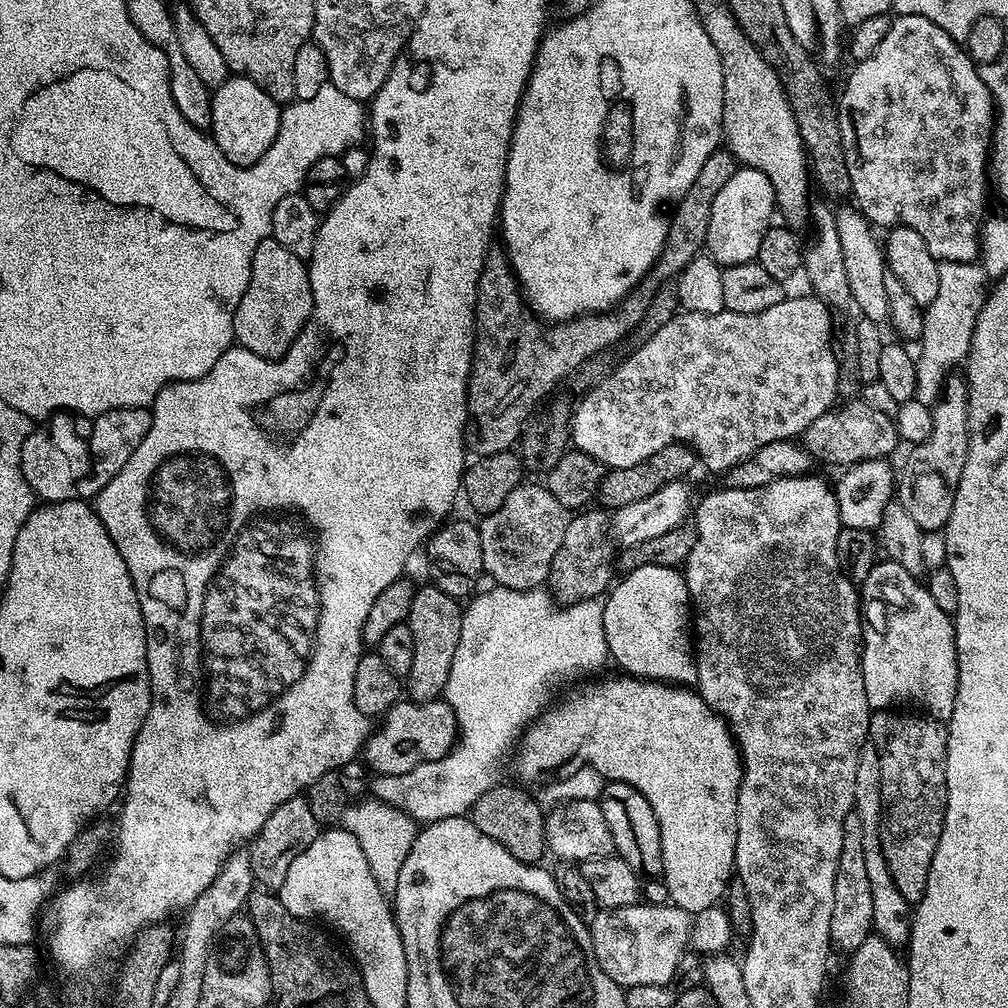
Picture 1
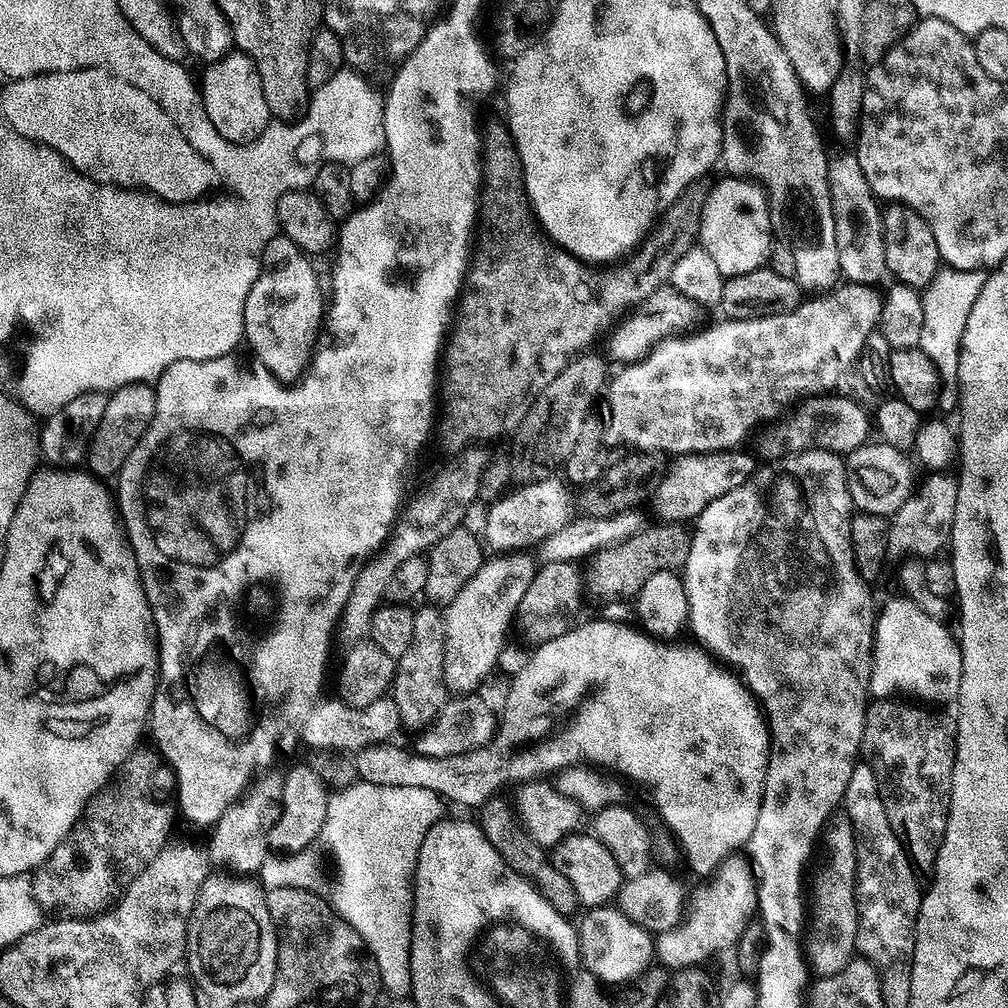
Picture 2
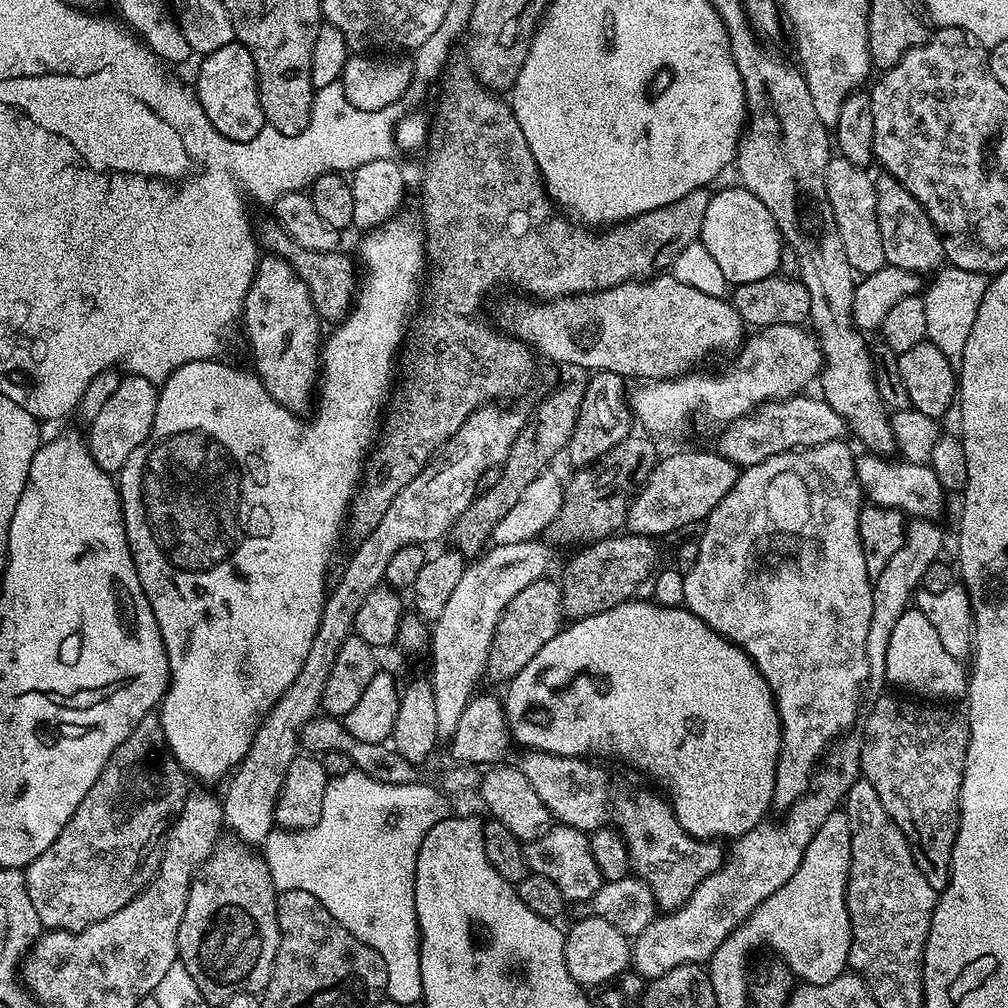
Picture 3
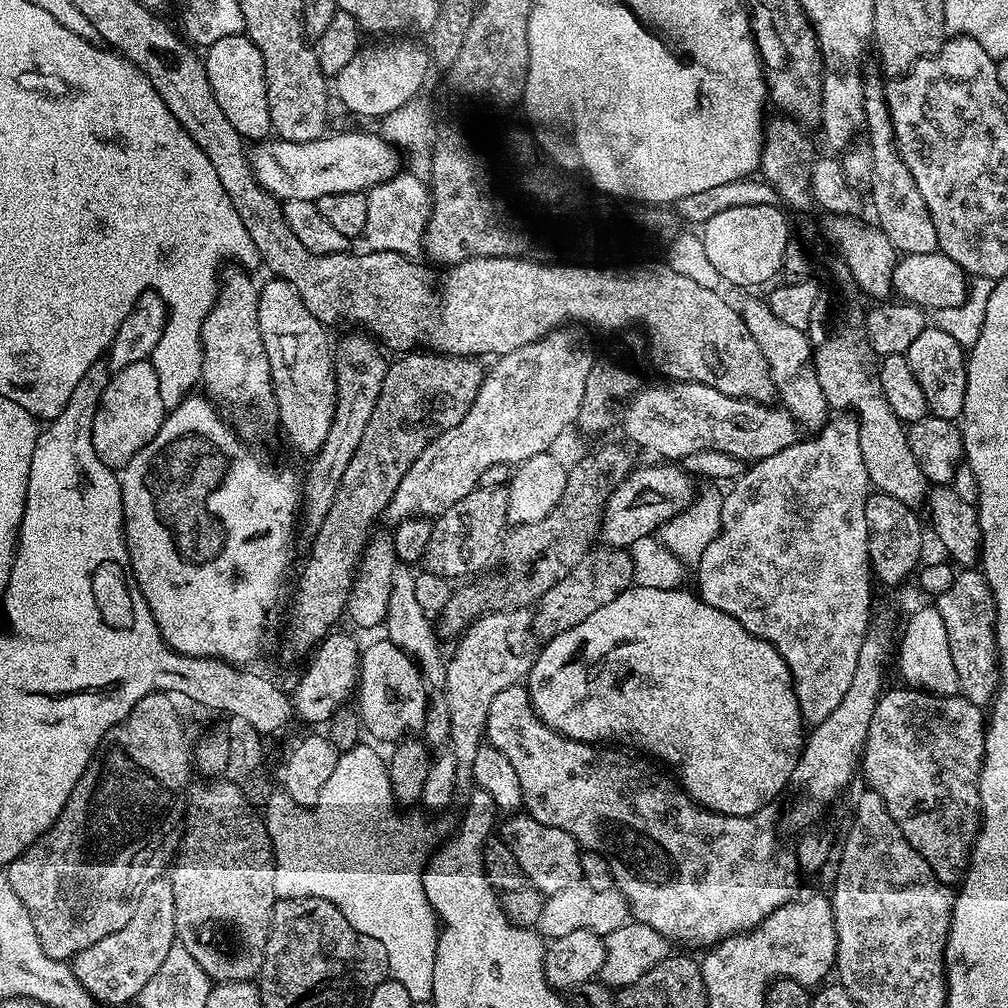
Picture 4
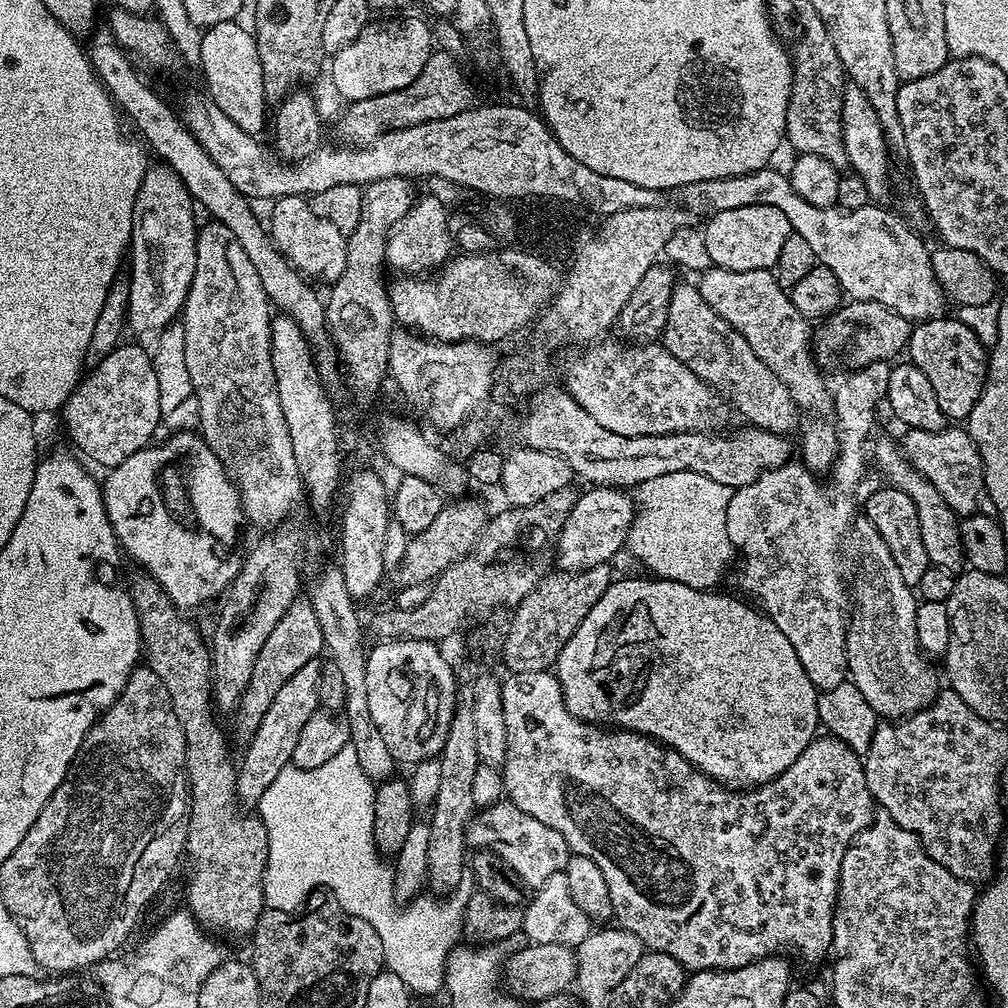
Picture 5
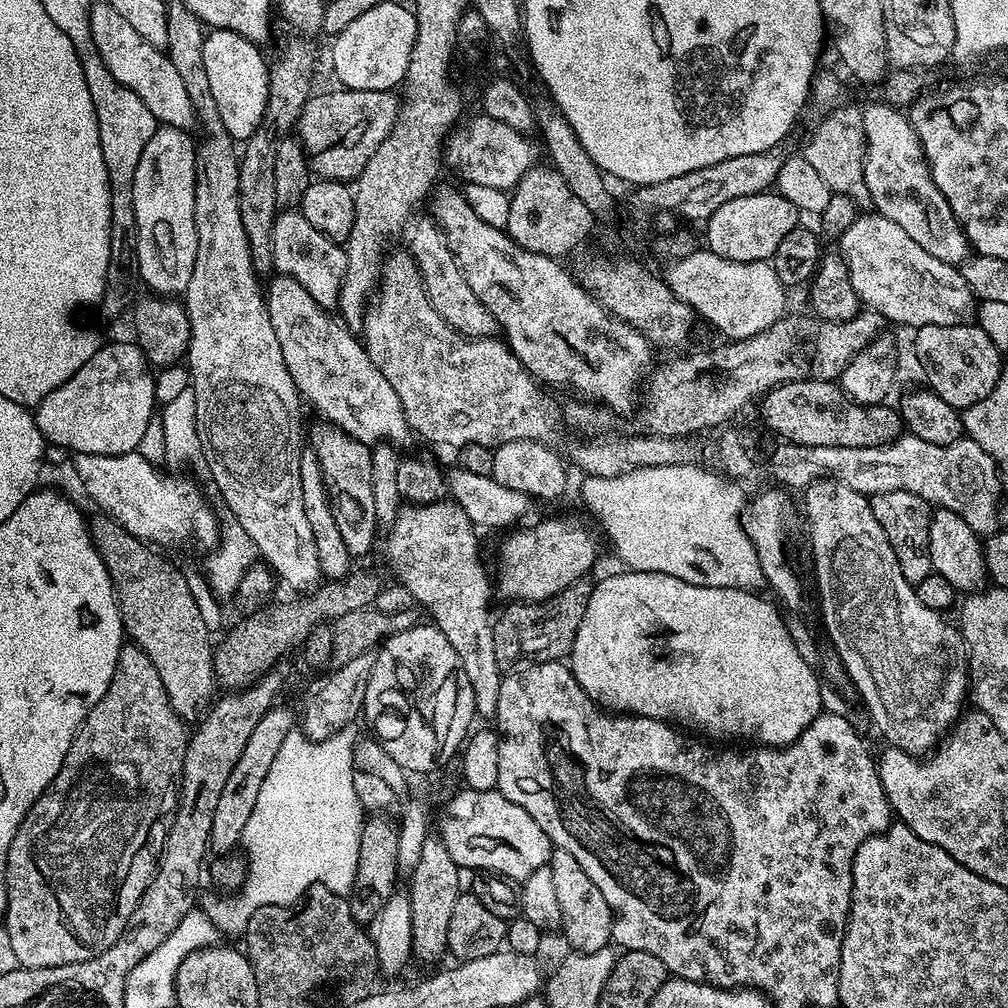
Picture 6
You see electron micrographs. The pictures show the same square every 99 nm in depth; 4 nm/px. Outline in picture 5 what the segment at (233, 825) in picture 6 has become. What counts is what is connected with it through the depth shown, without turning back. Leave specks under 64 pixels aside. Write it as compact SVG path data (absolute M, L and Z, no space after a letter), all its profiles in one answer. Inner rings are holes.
M319 659L306 662L302 670L286 678L282 690L274 694L274 702L262 717L262 722L255 733L247 741L248 749L244 757L238 760L236 770L236 798L245 809L252 810L259 805L262 794L270 790L270 782L278 778L283 768L292 764L294 746L298 746L298 734L302 734L302 726L310 722L310 718L320 708L319 680L321 661Z

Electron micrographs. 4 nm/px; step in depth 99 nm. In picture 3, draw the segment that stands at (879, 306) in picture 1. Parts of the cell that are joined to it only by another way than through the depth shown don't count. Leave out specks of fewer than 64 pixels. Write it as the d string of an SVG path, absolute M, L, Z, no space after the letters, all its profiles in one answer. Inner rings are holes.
M833 155L826 166L826 198L830 198L830 210L834 210L834 222L838 222L838 234L842 234L842 246L846 246L846 258L857 274L876 272L884 267L882 250L882 230L878 230L878 210L876 209L876 181L863 168L846 162L846 158Z

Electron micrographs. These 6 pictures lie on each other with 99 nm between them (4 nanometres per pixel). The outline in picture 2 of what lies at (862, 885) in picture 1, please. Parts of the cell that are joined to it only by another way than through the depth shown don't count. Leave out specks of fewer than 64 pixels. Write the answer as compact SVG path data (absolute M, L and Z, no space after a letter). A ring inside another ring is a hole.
M843 814L833 815L826 829L826 840L832 843L832 849L816 892L816 930L808 948L810 964L817 977L838 974L838 970L854 959L860 921L860 907L856 901L856 843L850 818Z

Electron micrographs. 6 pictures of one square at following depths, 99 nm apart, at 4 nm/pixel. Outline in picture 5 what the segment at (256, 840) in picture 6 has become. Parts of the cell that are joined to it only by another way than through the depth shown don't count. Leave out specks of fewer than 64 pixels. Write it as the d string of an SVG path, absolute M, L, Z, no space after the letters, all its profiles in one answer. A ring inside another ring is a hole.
M352 743L342 746L330 762L317 768L283 768L270 782L270 790L262 794L258 805L260 821L266 826L268 861L264 871L264 902L274 910L297 911L317 890L327 890L350 914L370 922L382 938L384 968L398 974L408 991L420 996L432 996L444 986L444 968L453 948L461 943L464 931L464 900L443 899L432 894L421 894L399 912L392 881L393 865L376 848L374 842L374 798L377 785L369 780L358 762Z

